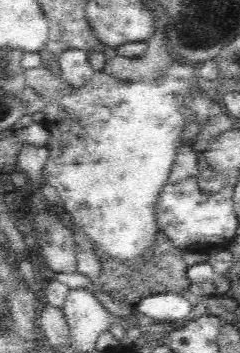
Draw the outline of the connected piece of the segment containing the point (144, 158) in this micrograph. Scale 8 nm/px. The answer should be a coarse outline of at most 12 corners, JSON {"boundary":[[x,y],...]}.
{"boundary":[[25,71],[51,139],[41,183],[109,257],[147,255],[183,139],[179,95],[105,71],[59,95]]}

